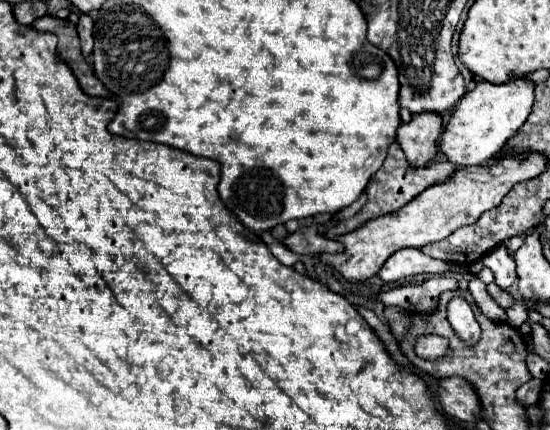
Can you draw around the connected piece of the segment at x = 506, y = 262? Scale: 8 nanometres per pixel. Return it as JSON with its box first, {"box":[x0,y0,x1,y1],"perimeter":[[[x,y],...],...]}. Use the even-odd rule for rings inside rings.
{"box":[483,244,515,290],"perimeter":[[[499,244],[495,246],[493,250],[489,250],[485,256],[483,256],[483,264],[487,268],[493,270],[495,274],[495,282],[505,290],[509,288],[513,282],[515,282],[515,260],[513,260],[513,254],[507,250],[505,244]]]}

